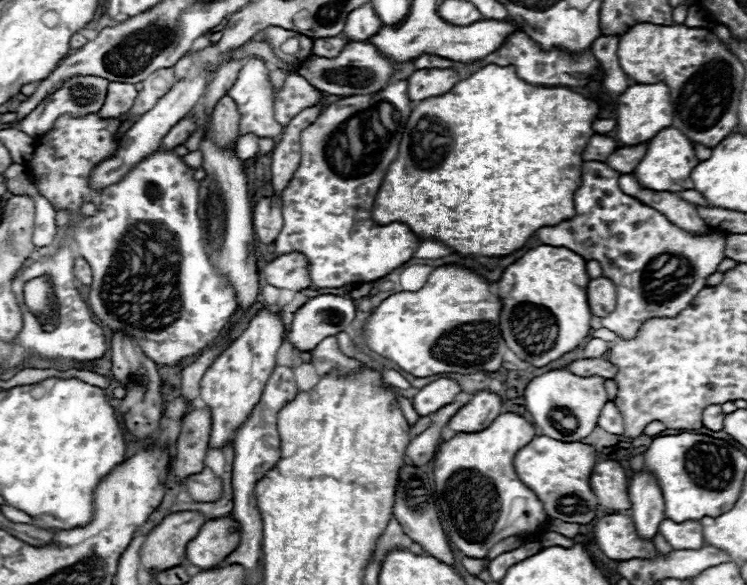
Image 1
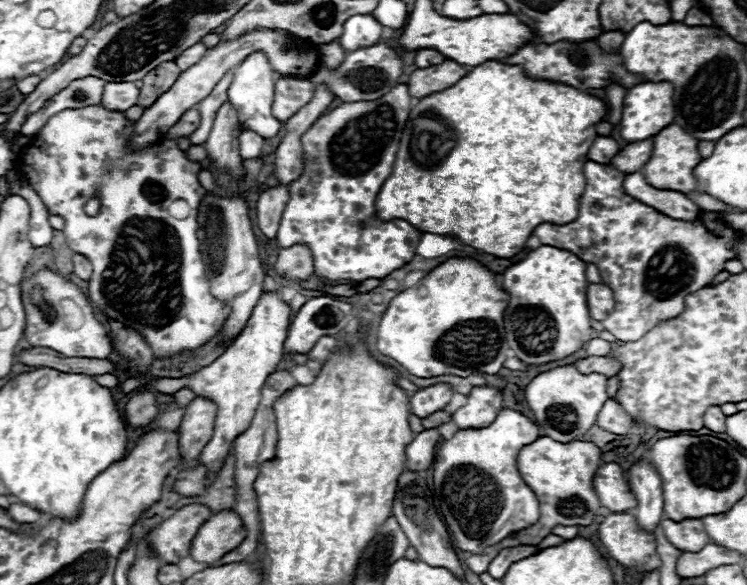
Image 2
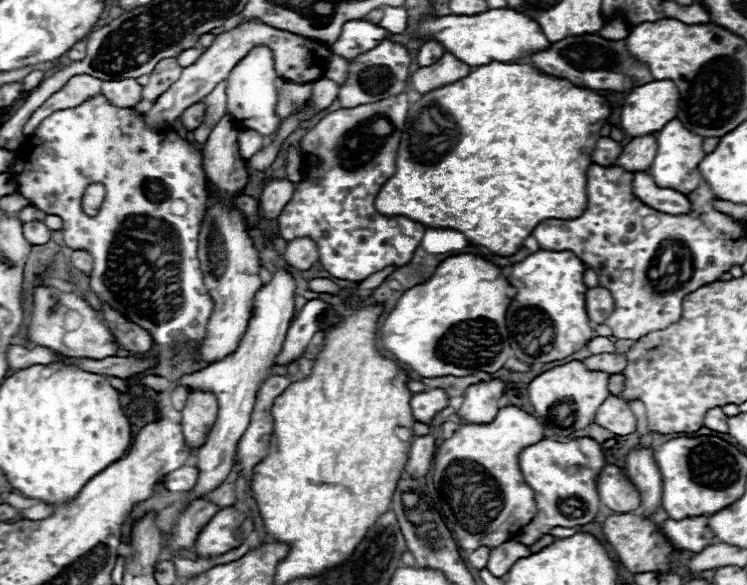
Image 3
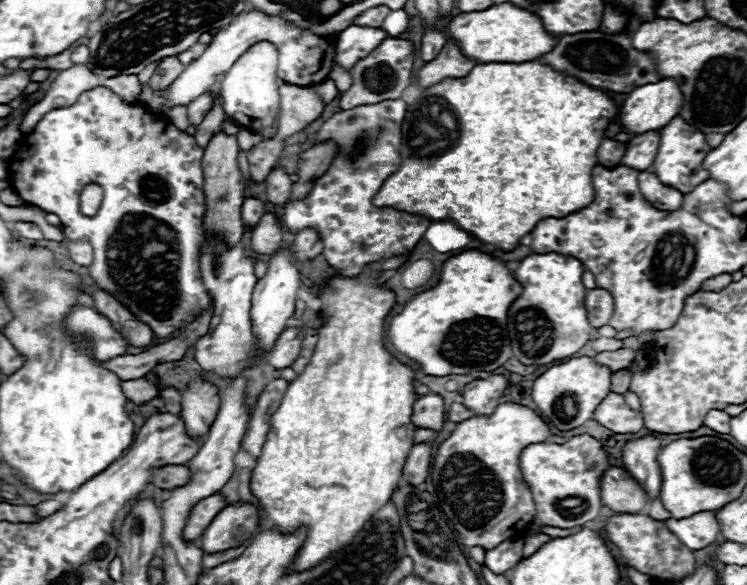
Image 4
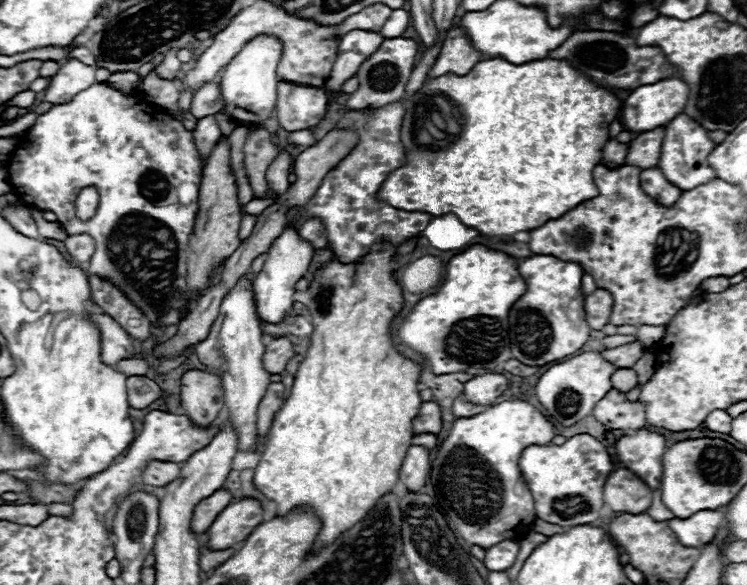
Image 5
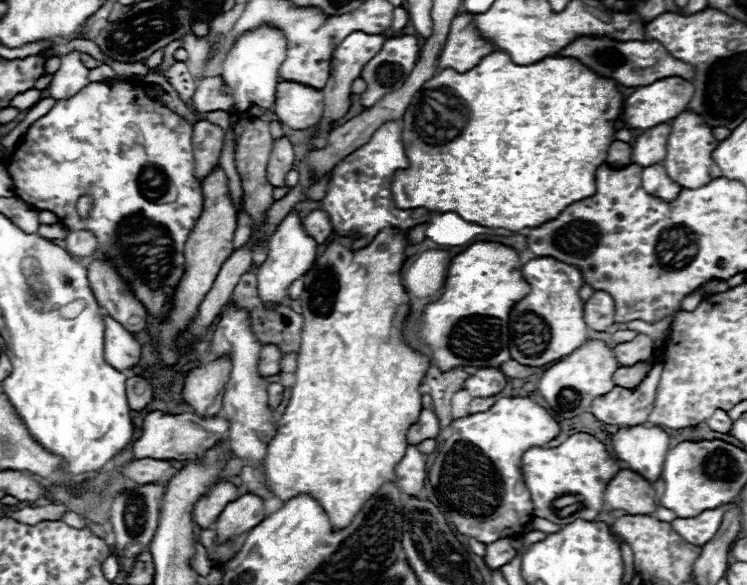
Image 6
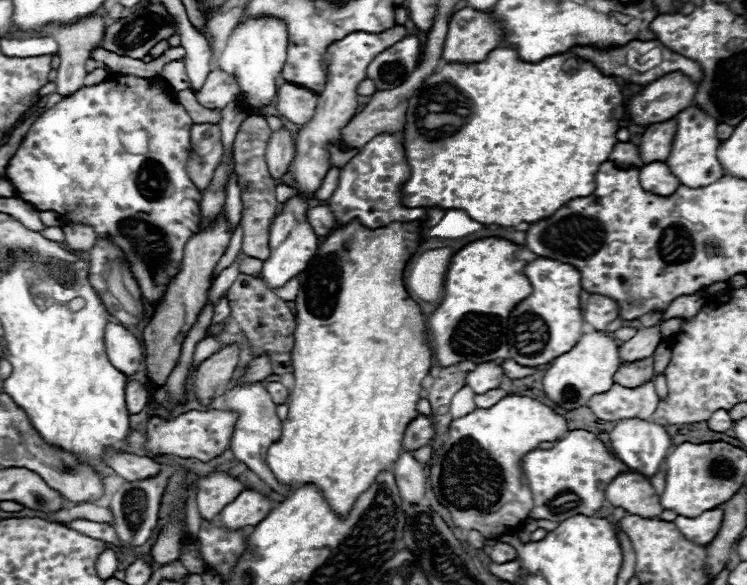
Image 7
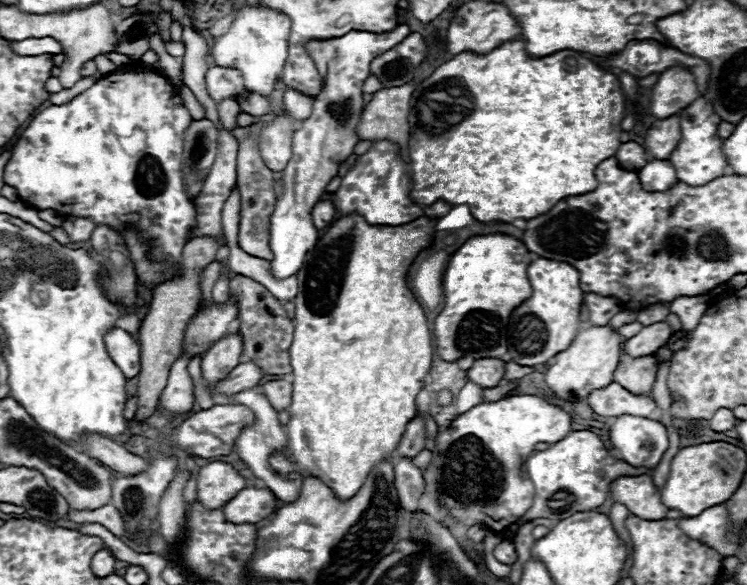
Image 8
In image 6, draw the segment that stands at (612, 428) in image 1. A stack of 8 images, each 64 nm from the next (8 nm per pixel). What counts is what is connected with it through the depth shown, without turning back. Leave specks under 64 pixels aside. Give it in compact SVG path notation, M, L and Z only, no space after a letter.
M658 356L654 368L638 388L628 390L628 388L614 386L606 396L598 396L598 400L594 400L590 412L600 422L614 424L614 426L644 424L654 408L654 398L656 398L656 388L662 368L664 362Z

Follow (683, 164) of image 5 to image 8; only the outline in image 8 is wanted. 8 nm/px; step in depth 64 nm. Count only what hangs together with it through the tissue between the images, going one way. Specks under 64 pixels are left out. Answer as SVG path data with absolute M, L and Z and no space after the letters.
M700 96L698 100L694 100L694 104L684 108L680 114L682 114L682 122L680 122L682 140L668 158L668 162L674 166L678 174L678 180L690 186L702 186L714 178L724 176L728 172L728 160L722 152L722 138L718 136L718 124L722 120L714 116L714 108L710 108L710 104L706 104L706 98Z

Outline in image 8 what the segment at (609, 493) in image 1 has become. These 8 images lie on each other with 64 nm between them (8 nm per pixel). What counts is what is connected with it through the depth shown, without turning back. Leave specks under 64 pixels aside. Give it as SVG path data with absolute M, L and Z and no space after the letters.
M648 474L620 476L610 484L610 496L616 502L622 502L634 516L644 520L662 520L670 510L662 504L660 490Z

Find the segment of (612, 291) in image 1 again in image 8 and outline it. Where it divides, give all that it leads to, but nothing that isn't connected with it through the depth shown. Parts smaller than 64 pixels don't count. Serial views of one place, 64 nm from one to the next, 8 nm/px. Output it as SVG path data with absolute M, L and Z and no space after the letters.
M584 294L584 304L590 314L590 324L604 326L610 322L612 316L616 316L622 310L622 302L614 296L600 296L600 294Z

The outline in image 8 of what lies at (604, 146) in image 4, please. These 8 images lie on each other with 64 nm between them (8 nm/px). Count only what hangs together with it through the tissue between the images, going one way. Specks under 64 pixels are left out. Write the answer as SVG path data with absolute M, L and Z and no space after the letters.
M636 142L620 144L616 158L624 170L640 170L650 162L650 156L646 156L646 150Z

